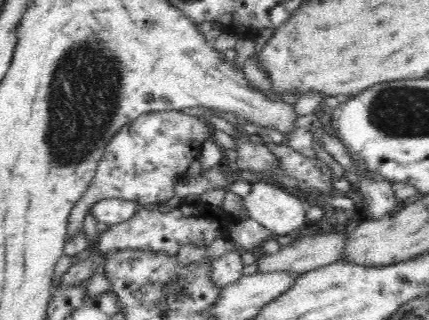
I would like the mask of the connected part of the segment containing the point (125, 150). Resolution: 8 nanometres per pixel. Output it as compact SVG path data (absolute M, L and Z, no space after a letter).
M181 110L143 113L123 125L106 145L89 188L71 209L65 239L72 239L83 230L86 212L103 199L124 199L144 207L172 199L176 183L181 183L190 164L202 157L202 144L213 135L212 131L208 121Z

